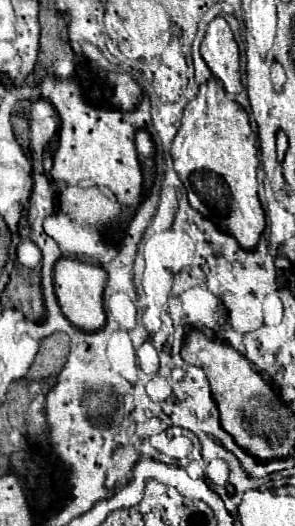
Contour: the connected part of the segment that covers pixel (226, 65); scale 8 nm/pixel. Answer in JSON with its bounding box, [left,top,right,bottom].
[200,16,242,96]

